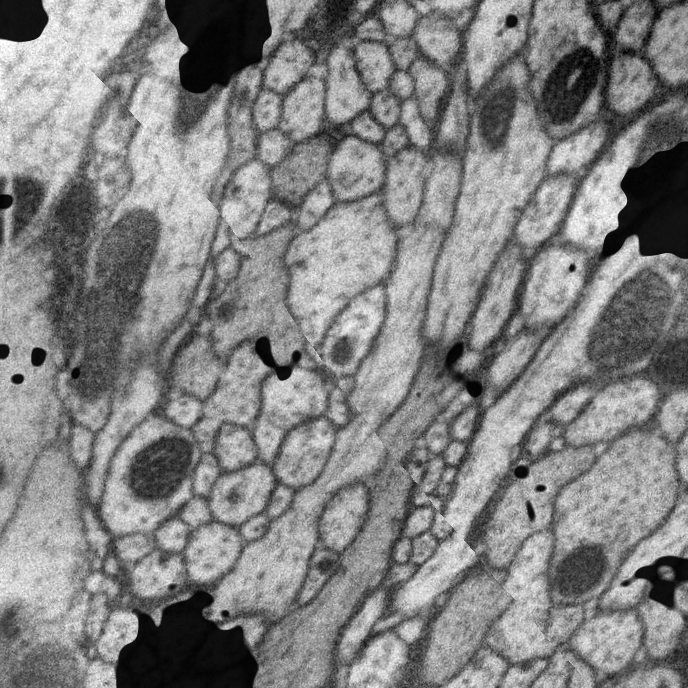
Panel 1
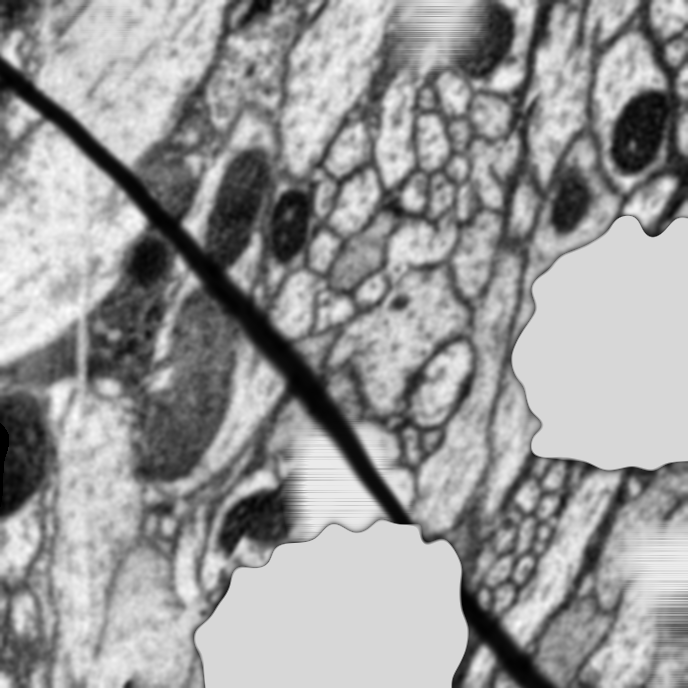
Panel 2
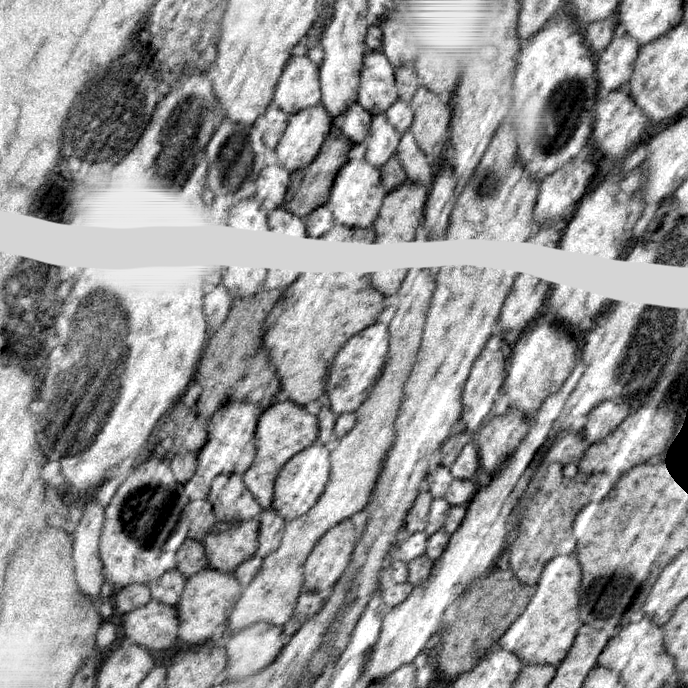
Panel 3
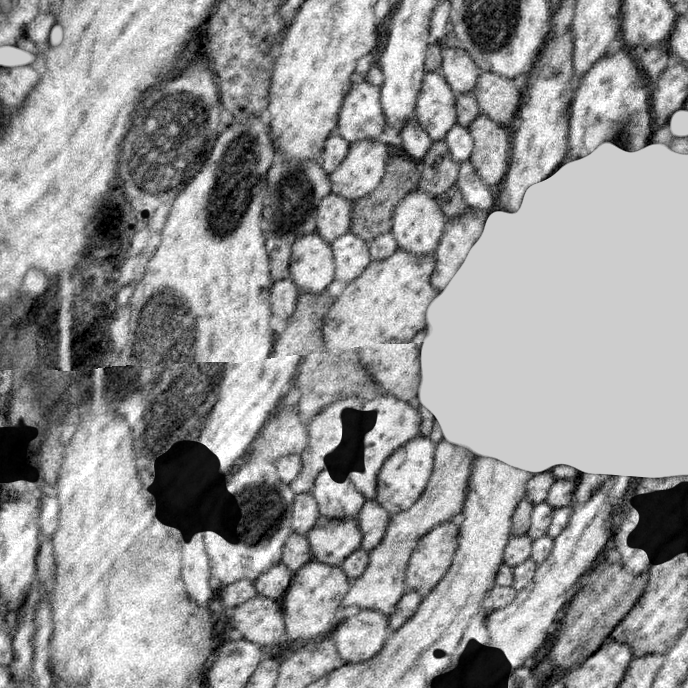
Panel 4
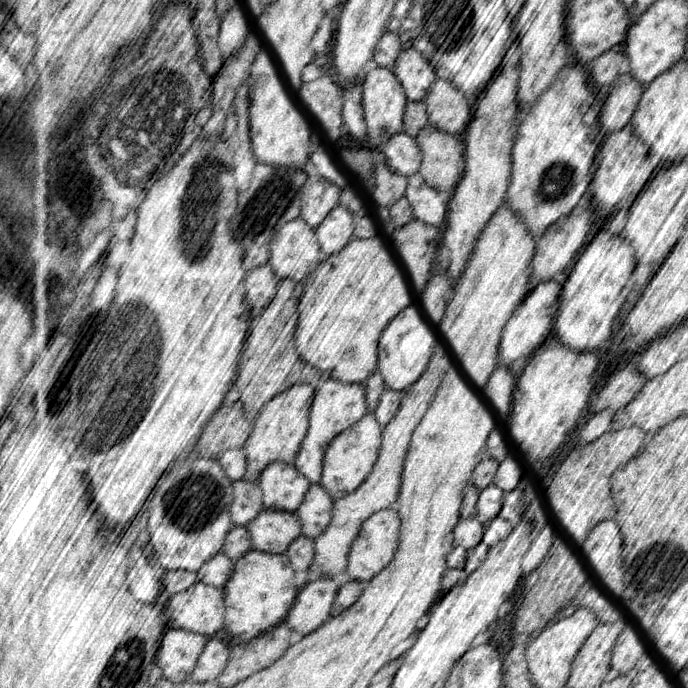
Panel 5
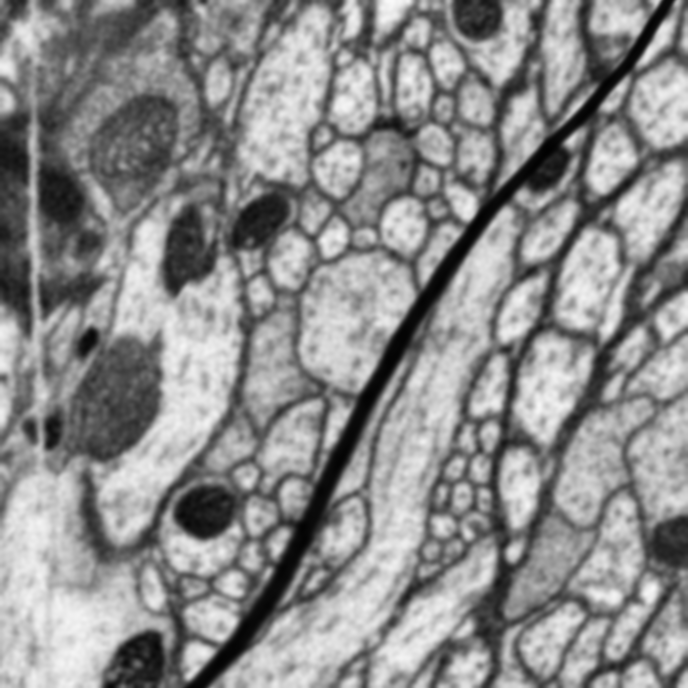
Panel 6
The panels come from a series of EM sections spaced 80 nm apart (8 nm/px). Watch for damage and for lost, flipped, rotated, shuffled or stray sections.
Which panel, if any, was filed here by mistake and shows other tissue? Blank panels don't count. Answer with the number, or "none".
none

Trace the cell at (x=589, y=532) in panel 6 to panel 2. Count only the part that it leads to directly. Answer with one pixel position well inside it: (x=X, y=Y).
(x=574, y=635)

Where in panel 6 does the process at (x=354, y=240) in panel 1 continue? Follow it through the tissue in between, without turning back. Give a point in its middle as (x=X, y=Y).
(x=353, y=307)

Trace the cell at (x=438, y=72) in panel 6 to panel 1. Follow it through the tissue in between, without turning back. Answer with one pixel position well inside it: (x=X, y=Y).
(x=397, y=14)

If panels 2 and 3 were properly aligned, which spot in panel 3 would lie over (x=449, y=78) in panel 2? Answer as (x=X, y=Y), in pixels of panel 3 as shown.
(x=397, y=21)

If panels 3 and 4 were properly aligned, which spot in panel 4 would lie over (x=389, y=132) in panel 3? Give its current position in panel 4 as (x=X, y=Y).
(x=451, y=154)

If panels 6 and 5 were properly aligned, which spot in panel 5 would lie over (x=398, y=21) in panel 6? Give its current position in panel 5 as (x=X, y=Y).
(x=368, y=37)

